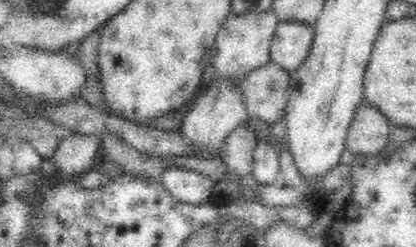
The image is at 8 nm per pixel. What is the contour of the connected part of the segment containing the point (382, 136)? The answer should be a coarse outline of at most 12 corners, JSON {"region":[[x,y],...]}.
{"region":[[361,105],[347,131],[347,151],[377,155],[389,125]]}

